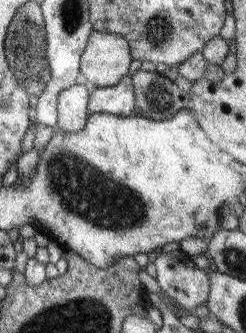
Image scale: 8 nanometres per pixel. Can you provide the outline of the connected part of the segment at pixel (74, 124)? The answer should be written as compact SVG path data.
M74 84L58 95L57 129L78 133L88 121L90 91L84 84Z

